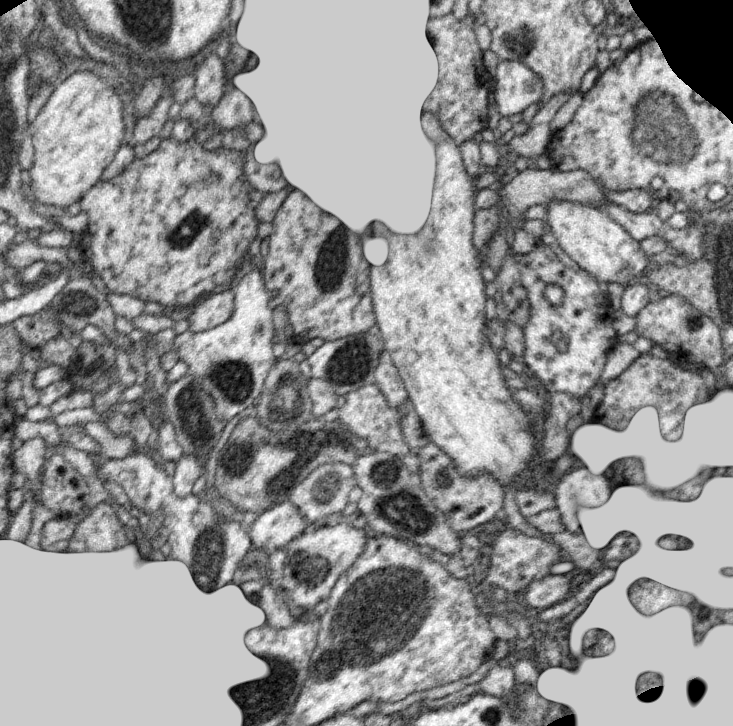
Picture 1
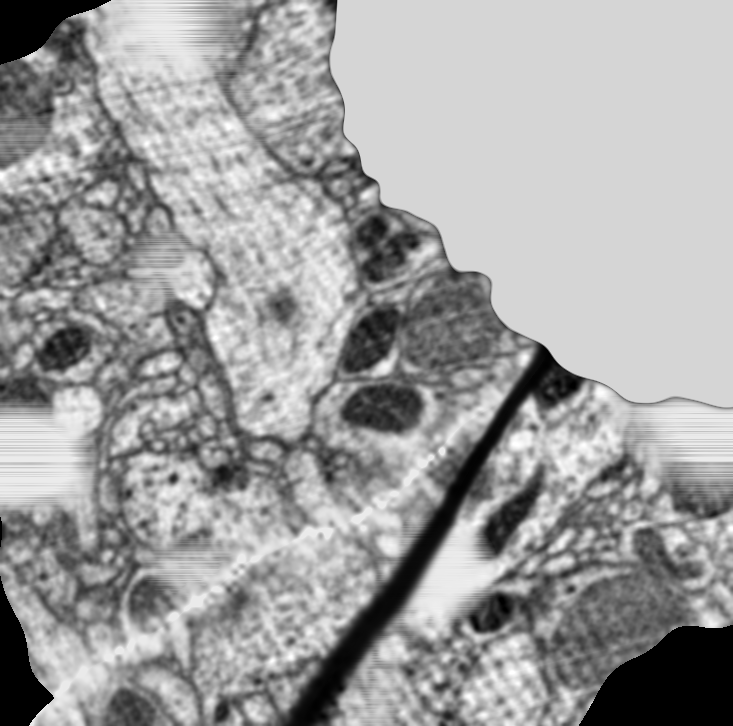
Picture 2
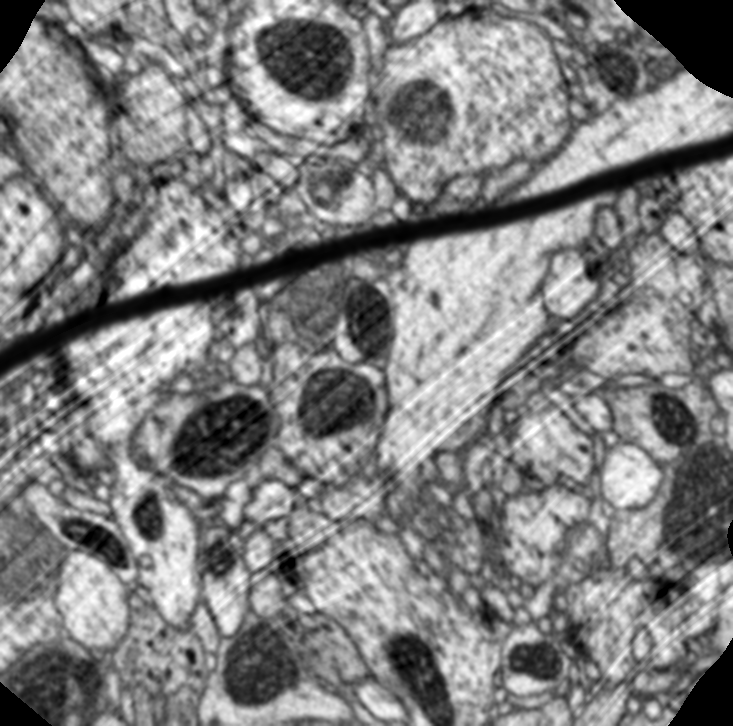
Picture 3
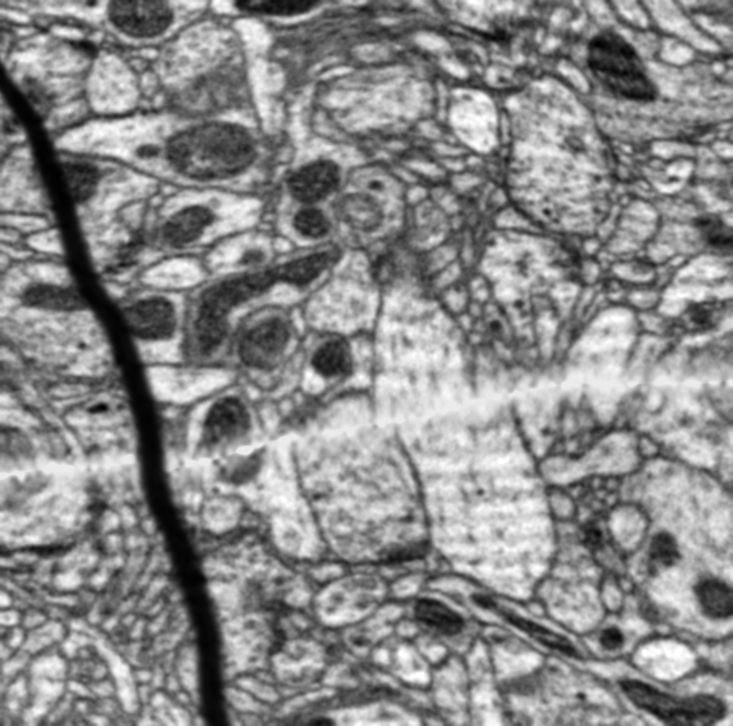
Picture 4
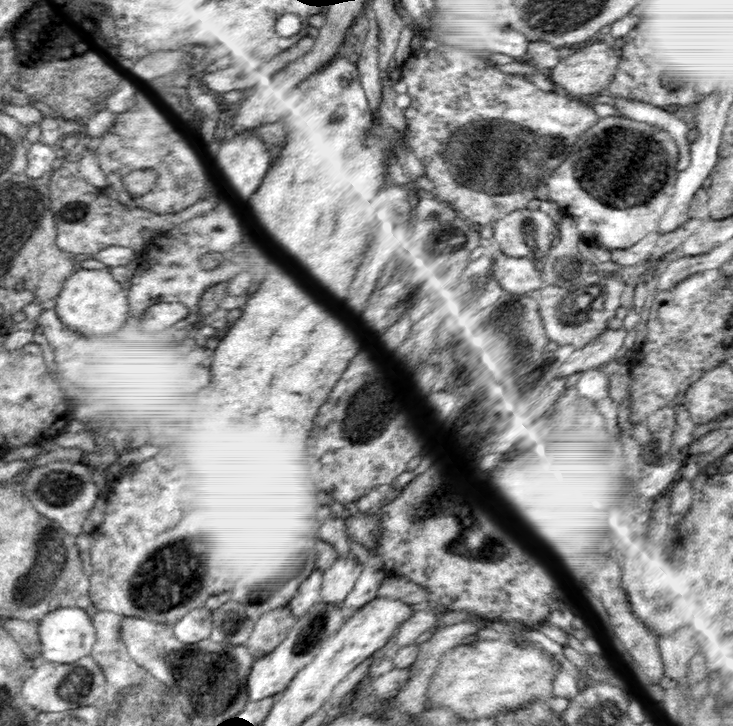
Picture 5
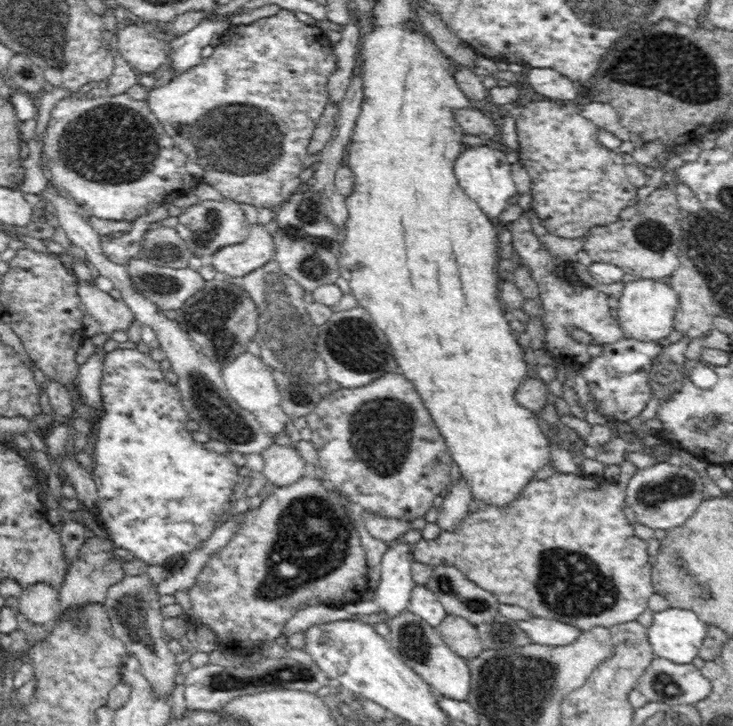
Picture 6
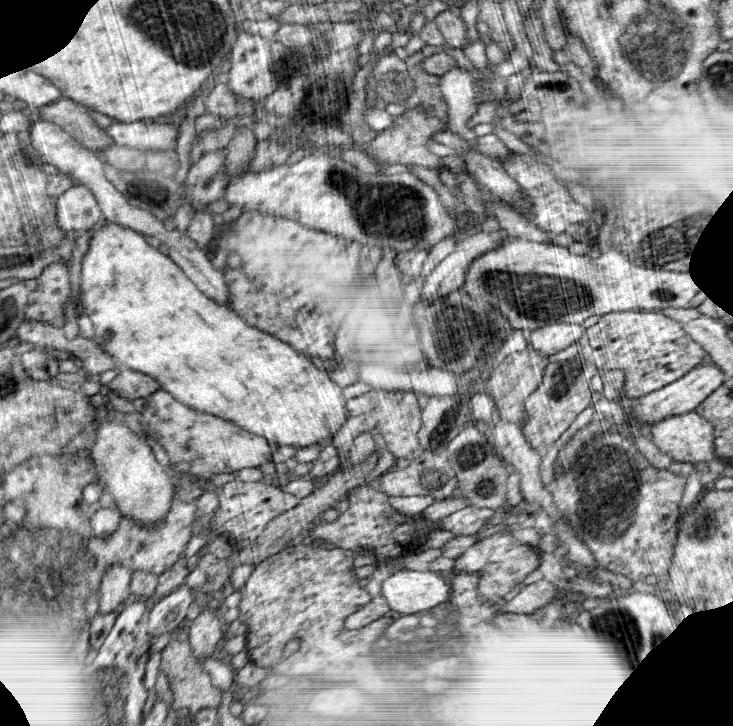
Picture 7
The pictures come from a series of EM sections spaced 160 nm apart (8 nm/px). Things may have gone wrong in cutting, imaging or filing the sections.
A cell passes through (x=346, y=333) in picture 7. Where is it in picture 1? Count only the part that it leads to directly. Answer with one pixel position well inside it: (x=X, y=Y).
(x=388, y=378)

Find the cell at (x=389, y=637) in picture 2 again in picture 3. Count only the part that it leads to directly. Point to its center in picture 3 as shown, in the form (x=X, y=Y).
(x=205, y=627)

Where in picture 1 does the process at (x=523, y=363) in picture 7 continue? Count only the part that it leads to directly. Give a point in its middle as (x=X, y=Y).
(x=325, y=491)

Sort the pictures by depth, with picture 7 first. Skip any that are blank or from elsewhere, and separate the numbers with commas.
7, 4, 1, 5, 6, 3, 2

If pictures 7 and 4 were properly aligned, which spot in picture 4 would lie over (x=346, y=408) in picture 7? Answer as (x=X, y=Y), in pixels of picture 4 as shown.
(x=383, y=344)

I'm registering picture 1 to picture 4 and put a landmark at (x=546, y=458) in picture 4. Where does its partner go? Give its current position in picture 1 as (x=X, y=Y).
(x=476, y=175)

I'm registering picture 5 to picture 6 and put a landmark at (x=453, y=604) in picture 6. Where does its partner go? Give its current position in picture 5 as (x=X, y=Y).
(x=285, y=579)

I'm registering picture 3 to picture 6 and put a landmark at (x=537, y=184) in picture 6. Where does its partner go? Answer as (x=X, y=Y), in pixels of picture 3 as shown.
(x=612, y=306)

